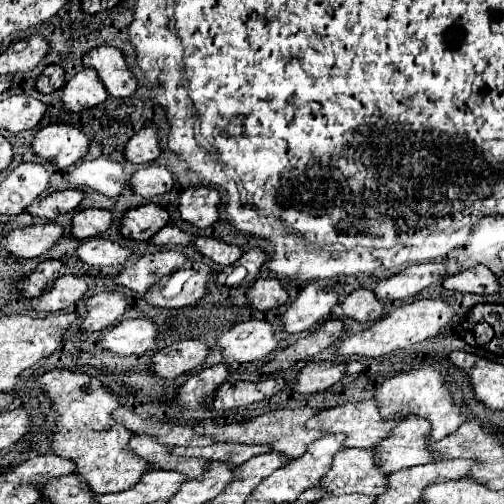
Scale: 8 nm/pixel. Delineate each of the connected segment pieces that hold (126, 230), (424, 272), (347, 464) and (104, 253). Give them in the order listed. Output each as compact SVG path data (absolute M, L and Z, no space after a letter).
M143 204L127 210L125 218L121 218L121 234L131 240L149 240L155 236L165 224L169 224L171 214L167 208L159 204Z
M417 264L409 266L407 270L395 274L389 280L381 280L371 286L375 290L377 298L381 300L403 300L409 296L419 294L423 288L431 286L433 282L439 282L445 278L445 266L443 264Z
M343 448L333 458L333 468L321 478L331 494L383 494L387 486L387 474L375 460L371 448Z
M89 238L77 248L77 256L91 266L119 266L129 262L133 250L109 238Z

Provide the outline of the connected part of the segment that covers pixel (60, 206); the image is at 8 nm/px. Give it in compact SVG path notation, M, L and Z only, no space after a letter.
M69 188L69 190L61 190L61 192L49 194L45 200L39 200L39 202L31 204L27 210L33 216L55 220L59 214L65 214L65 212L75 210L81 204L83 198L85 198L85 192L83 190Z

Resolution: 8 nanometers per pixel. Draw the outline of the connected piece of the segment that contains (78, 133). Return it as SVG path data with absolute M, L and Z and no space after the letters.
M57 122L41 128L33 140L33 152L47 162L57 164L61 170L75 166L89 154L91 136L83 124Z

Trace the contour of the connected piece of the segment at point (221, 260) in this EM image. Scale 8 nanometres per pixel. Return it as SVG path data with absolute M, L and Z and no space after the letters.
M197 236L193 246L201 254L205 254L207 258L211 258L213 262L217 262L221 266L235 264L243 256L243 252L245 252L239 246L233 246L233 244L227 244L227 242L219 240L219 238L209 238L209 236Z

